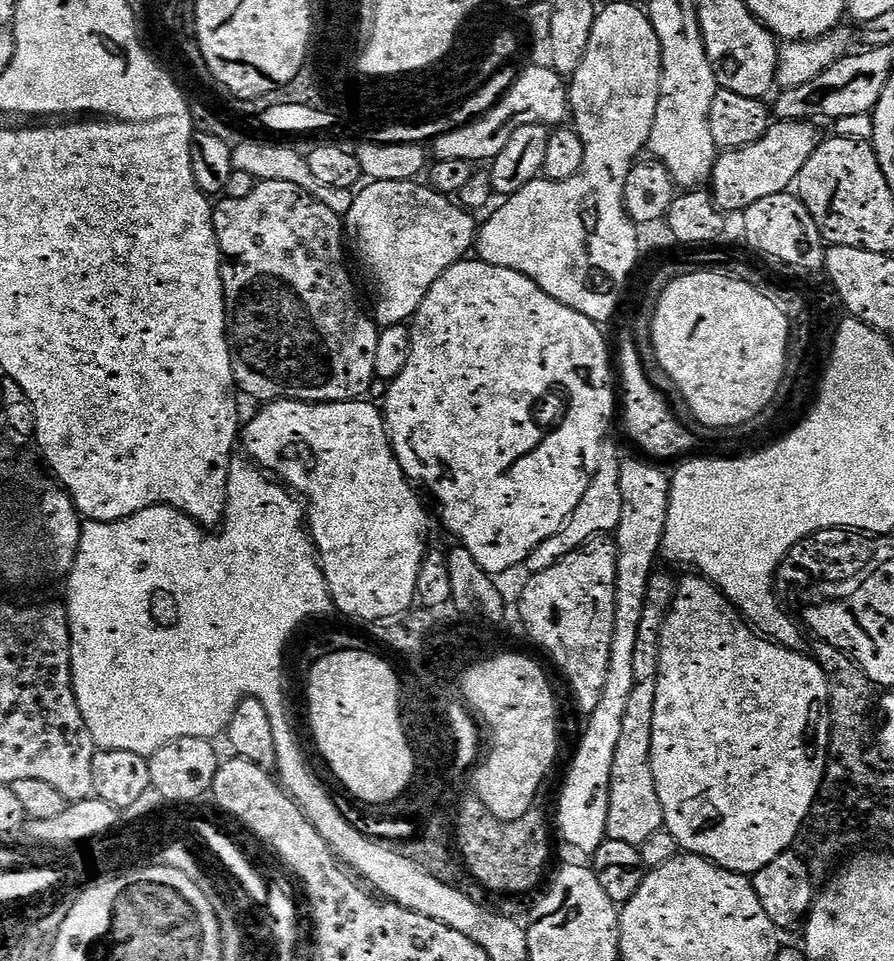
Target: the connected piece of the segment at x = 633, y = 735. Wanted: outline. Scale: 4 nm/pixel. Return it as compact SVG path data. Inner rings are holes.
M626 726L622 730L612 767L612 788L608 793L610 810L607 839L641 846L664 828L662 802L652 777L652 738L647 727Z

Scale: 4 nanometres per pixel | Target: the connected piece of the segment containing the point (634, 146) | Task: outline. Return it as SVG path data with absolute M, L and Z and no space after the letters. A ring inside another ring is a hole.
M608 4L596 13L594 30L586 54L579 57L576 73L570 76L568 102L570 120L584 143L582 174L629 176L648 147L654 118L660 101L660 83L664 77L658 34L647 11L636 4Z

